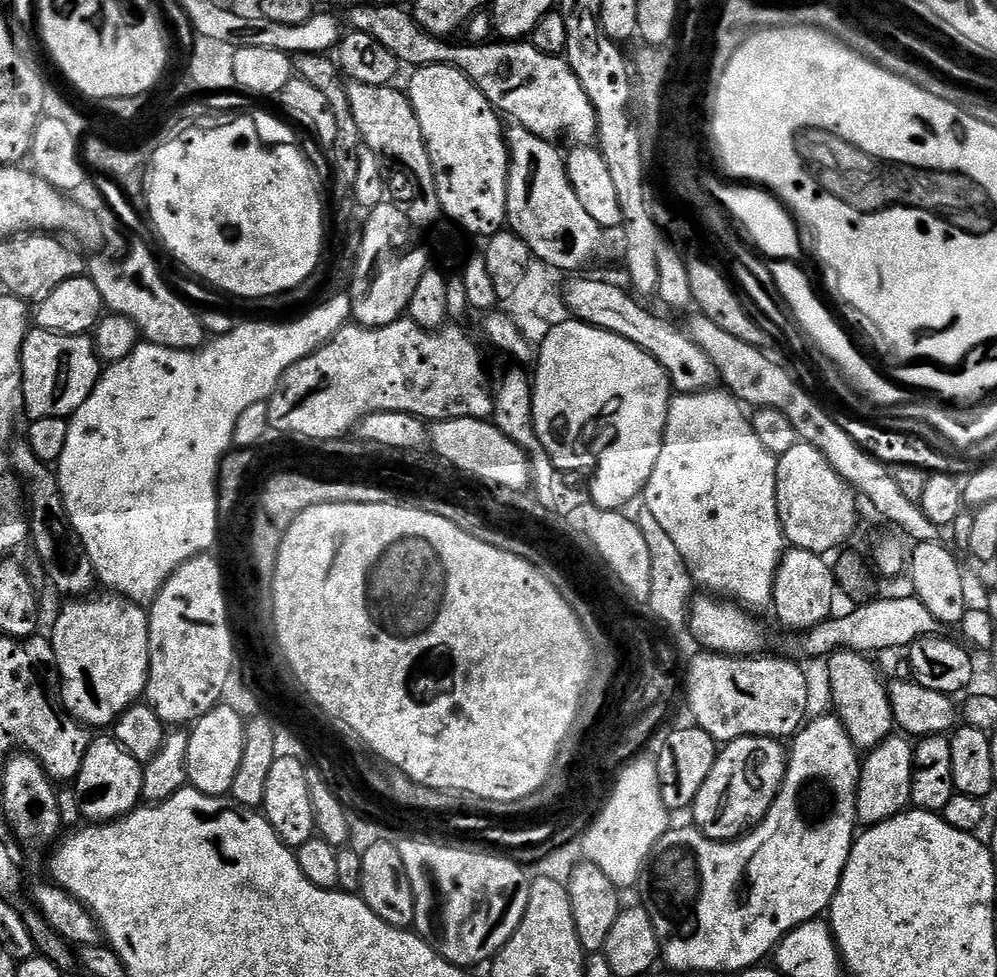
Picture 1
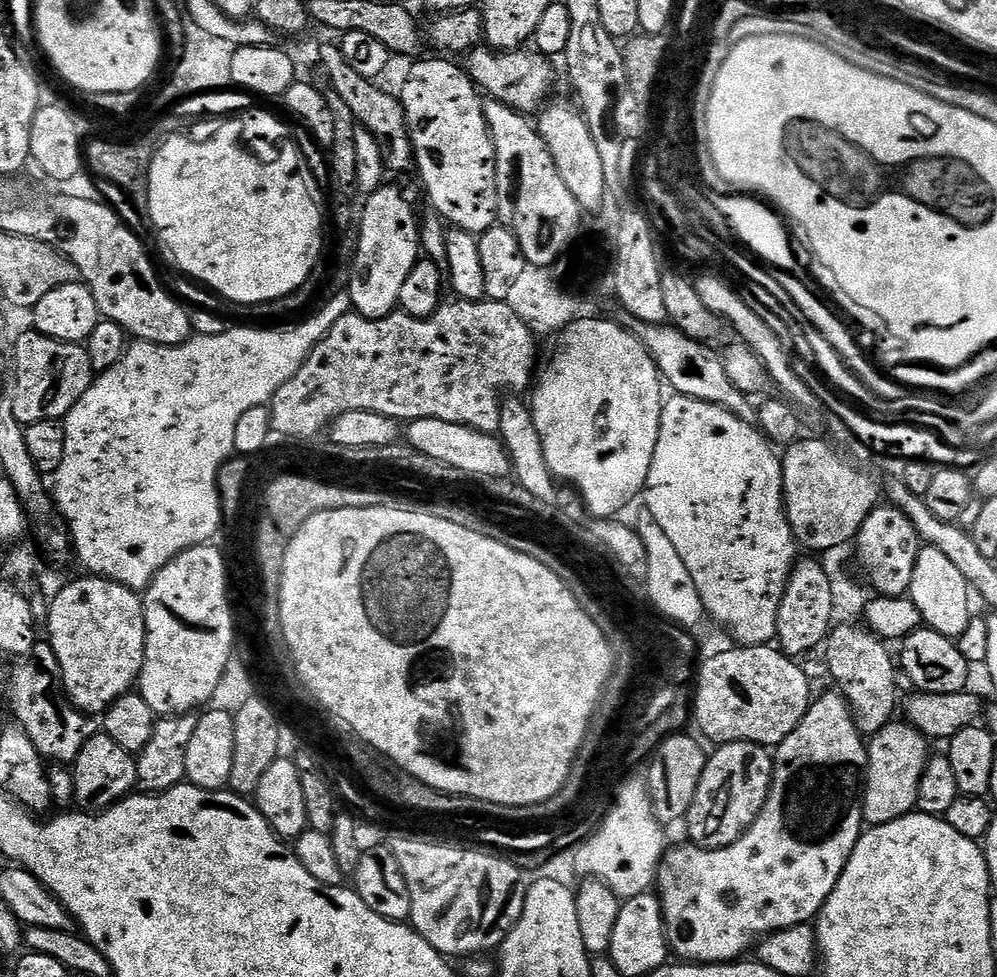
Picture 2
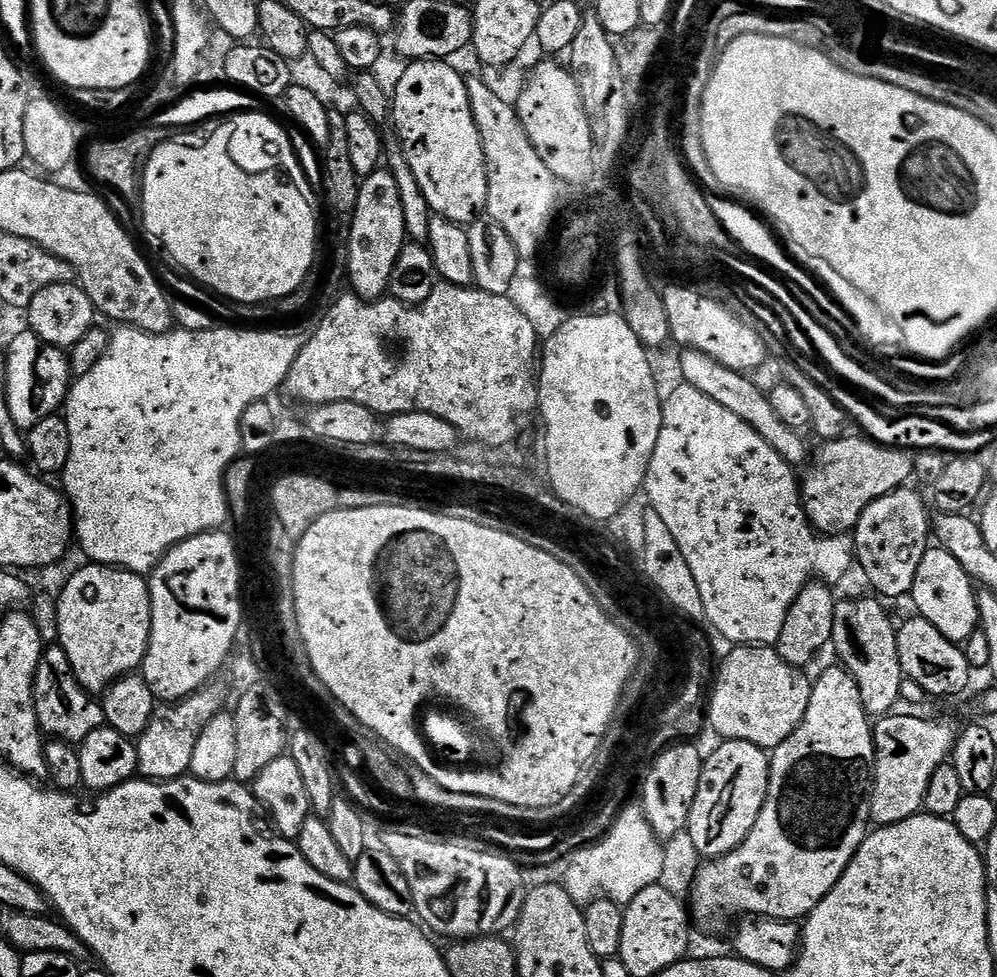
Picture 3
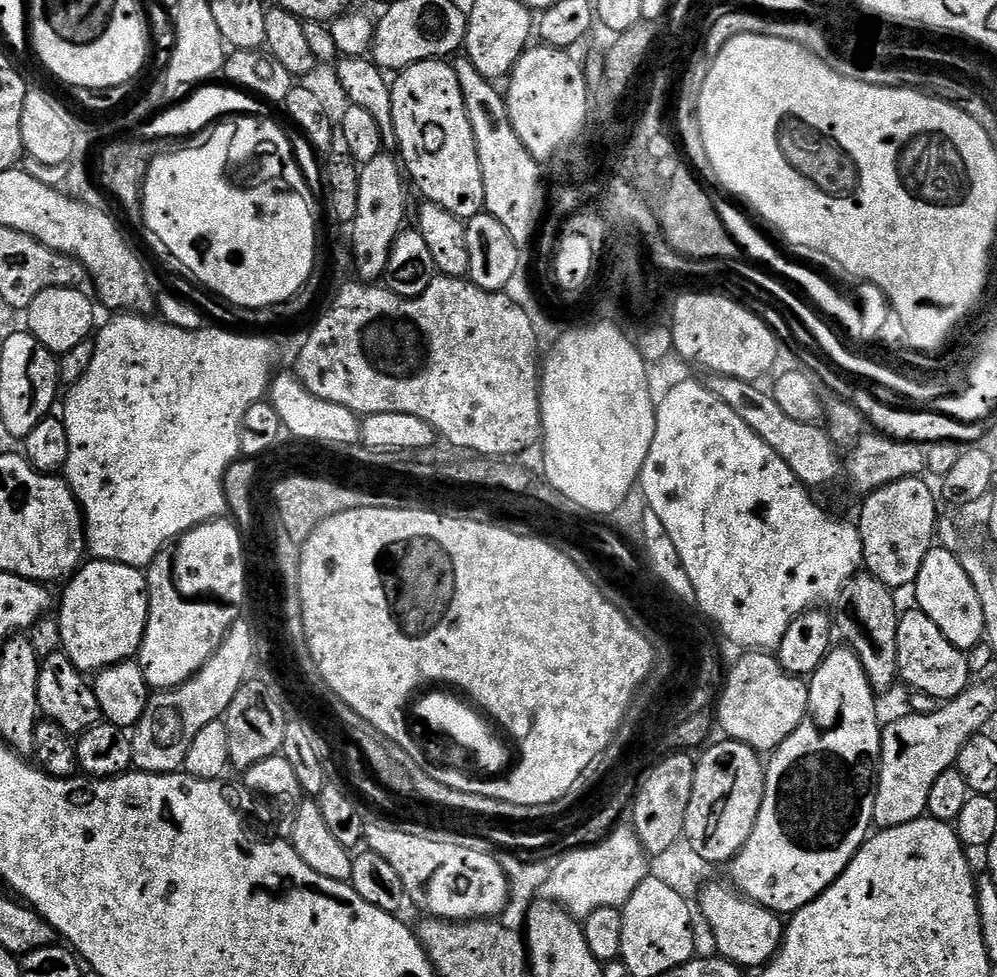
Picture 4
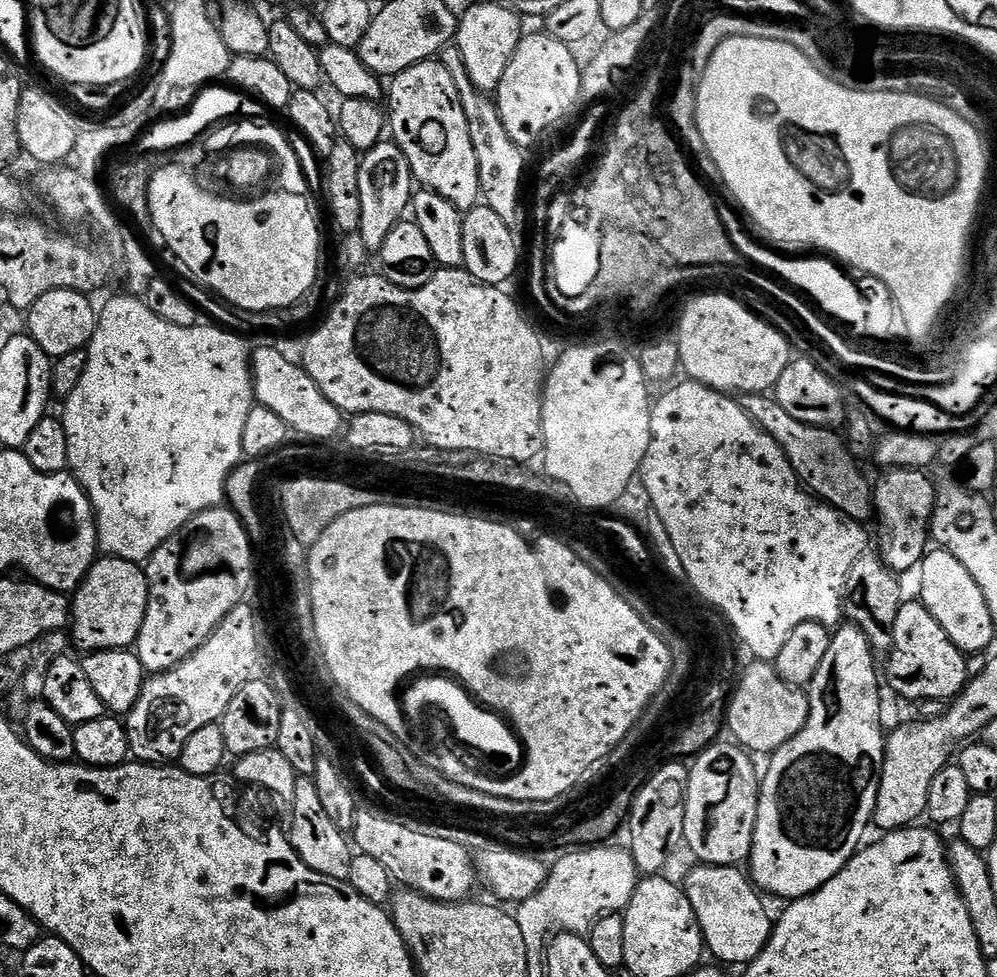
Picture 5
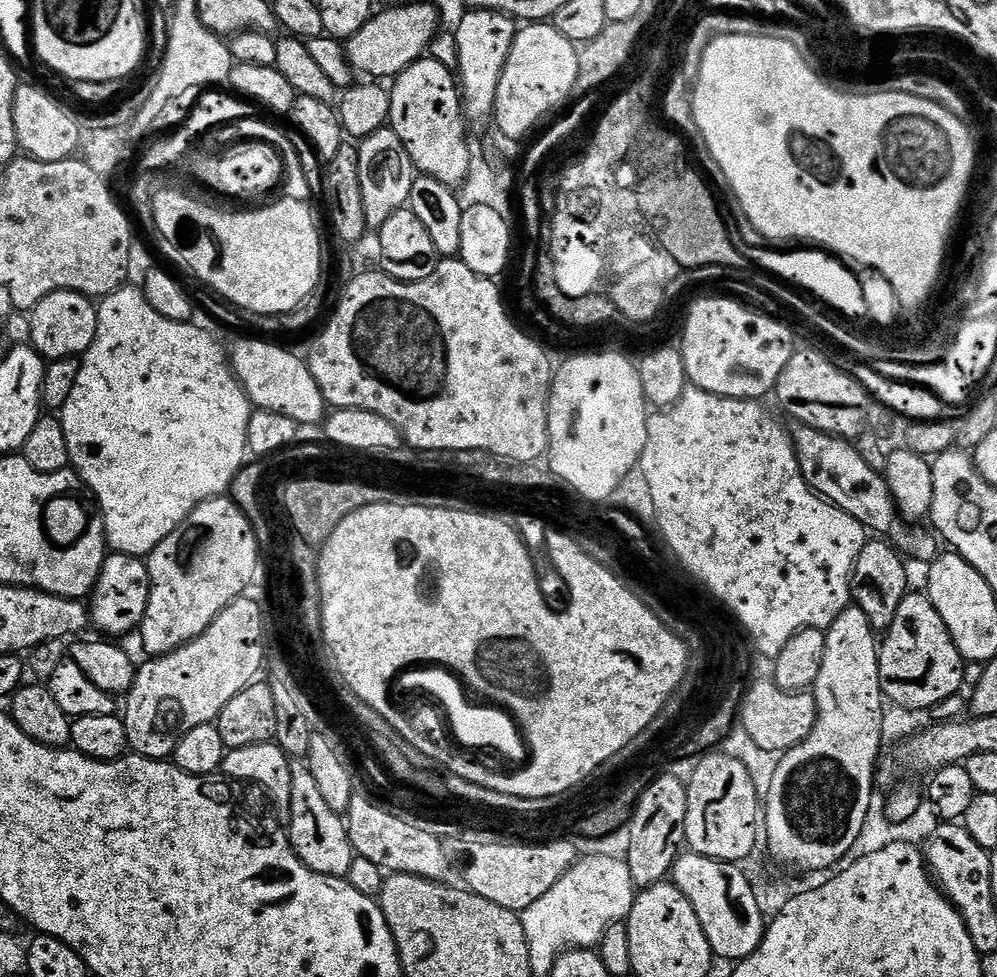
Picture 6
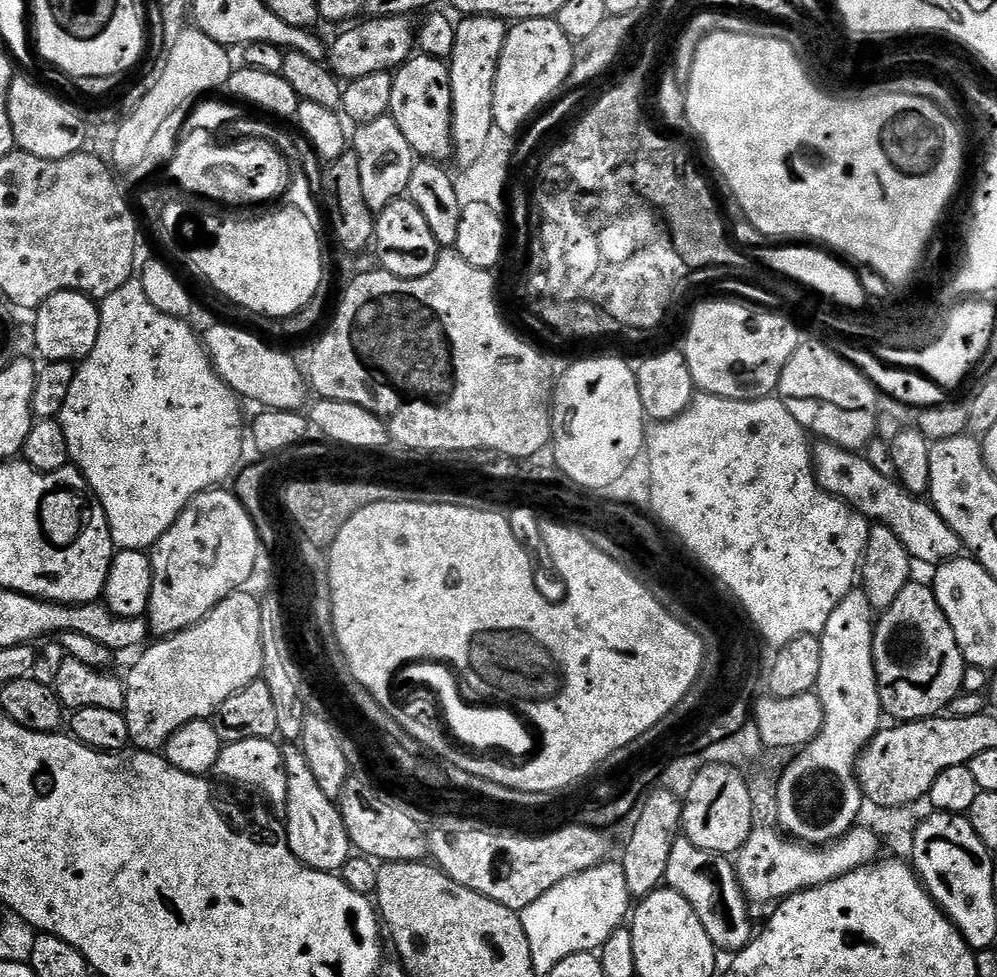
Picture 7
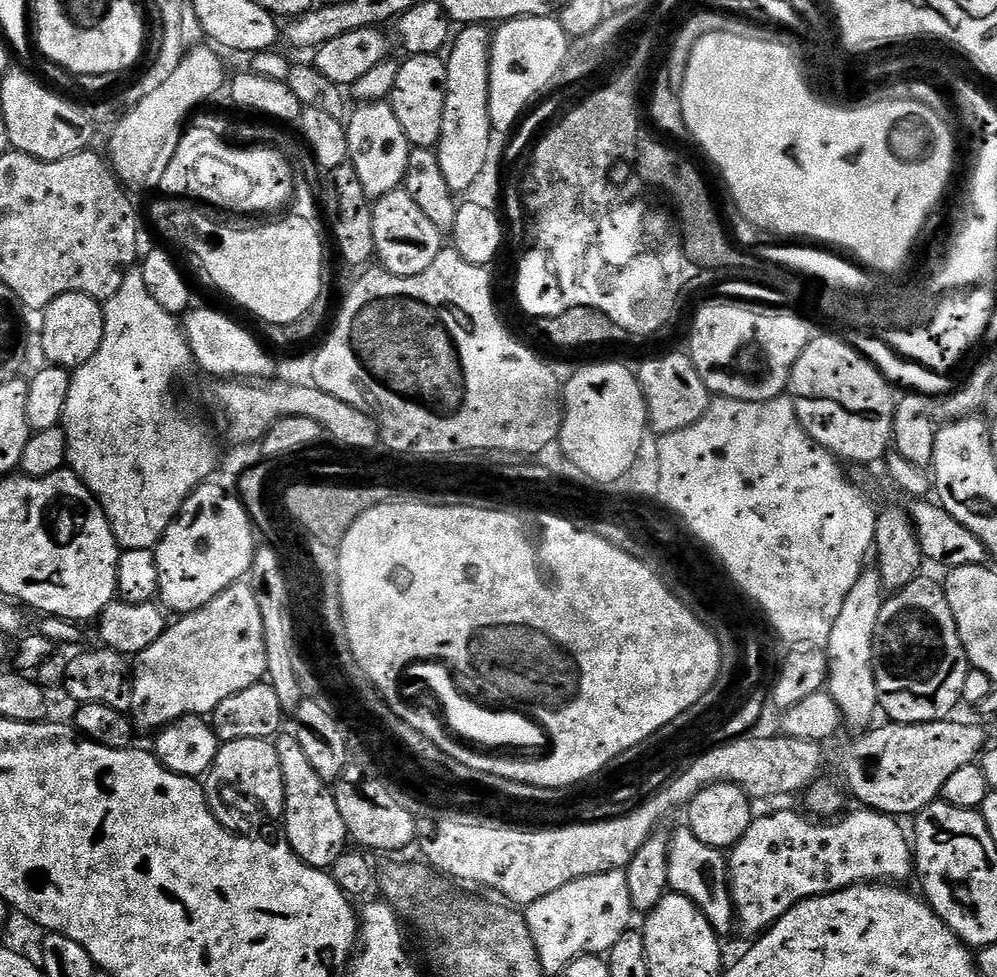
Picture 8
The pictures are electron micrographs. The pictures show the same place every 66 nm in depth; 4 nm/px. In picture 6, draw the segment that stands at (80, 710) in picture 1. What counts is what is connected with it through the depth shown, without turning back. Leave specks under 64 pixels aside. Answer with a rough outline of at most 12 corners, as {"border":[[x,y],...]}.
{"border":[[105,555],[90,597],[91,627],[135,633],[150,574],[141,557]]}

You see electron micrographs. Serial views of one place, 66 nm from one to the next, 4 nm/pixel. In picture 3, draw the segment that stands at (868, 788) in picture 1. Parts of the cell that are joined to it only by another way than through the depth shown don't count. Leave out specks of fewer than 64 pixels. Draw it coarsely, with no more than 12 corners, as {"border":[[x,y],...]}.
{"border":[[889,714],[875,721],[872,819],[923,809],[957,725]]}

